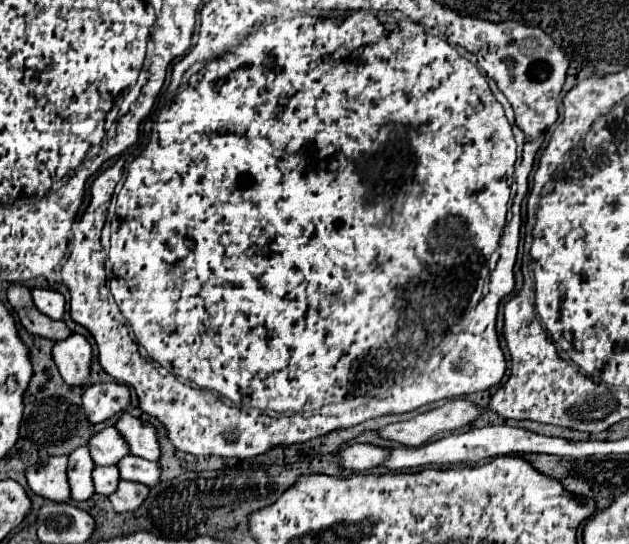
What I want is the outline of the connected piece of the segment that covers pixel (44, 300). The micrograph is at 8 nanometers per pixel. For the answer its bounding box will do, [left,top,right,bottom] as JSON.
[31,288,65,320]

